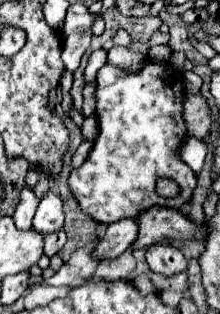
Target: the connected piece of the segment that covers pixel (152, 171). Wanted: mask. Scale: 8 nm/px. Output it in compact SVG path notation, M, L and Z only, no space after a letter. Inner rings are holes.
M148 57L138 71L122 71L106 63L98 71L96 83L98 135L84 165L74 169L68 179L80 209L94 221L108 225L136 217L152 205L184 207L196 189L196 173L180 157L180 147L186 139L184 75L168 61ZM158 177L174 179L182 187L180 195L174 199L158 197L154 193Z

